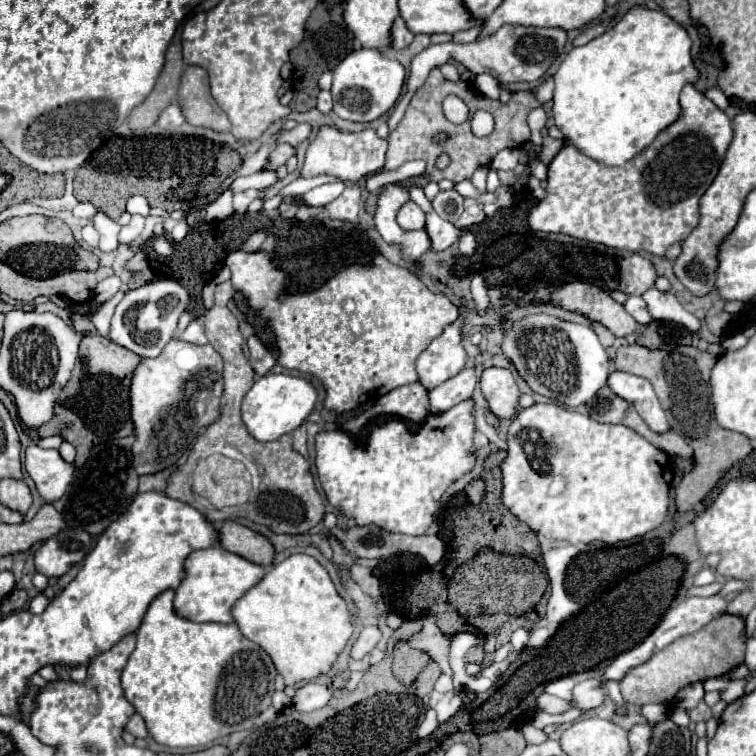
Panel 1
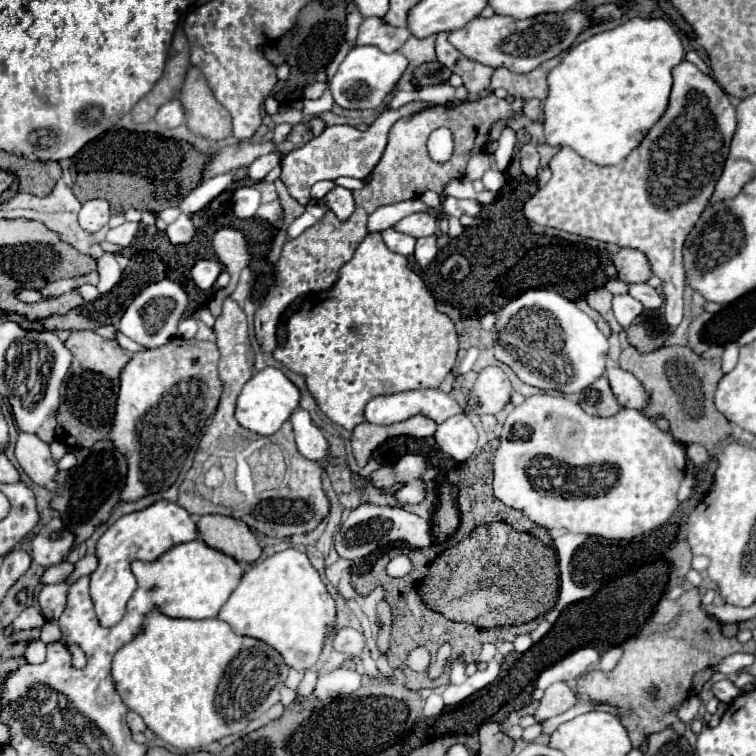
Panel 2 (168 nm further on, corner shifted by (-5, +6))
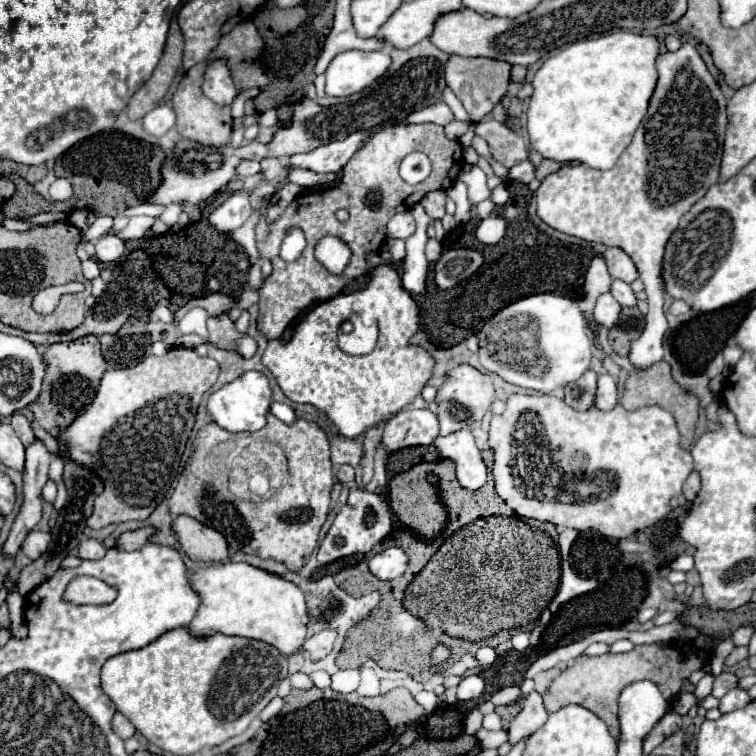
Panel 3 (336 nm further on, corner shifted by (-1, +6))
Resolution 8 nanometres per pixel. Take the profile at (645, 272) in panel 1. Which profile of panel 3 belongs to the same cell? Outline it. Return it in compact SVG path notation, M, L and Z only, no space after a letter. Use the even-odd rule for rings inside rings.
M611 247L611 249L607 249L603 253L603 259L605 259L607 269L609 269L609 273L611 273L613 279L621 279L625 283L633 283L639 277L637 267L633 265L631 257L623 249Z

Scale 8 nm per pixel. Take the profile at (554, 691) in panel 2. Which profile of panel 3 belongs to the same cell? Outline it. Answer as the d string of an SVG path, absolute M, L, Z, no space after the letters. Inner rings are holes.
M537 691L529 693L529 697L523 701L521 713L509 725L509 741L517 743L519 739L535 733L541 725L545 725L547 717L549 713L543 703L543 693L537 693Z

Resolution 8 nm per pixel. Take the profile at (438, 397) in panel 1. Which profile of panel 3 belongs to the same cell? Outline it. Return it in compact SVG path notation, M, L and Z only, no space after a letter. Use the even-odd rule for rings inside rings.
M407 409L389 419L381 443L391 453L411 445L431 445L437 435L439 421L431 409Z

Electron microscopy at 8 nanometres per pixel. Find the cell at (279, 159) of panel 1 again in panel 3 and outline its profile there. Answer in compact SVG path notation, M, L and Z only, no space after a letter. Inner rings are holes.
M241 161L237 167L239 175L257 175L261 171L261 163L259 161Z

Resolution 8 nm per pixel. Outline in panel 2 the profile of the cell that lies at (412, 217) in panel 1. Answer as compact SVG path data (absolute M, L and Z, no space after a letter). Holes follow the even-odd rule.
M413 213L409 217L403 217L399 223L393 225L393 229L401 231L401 233L407 233L411 237L429 237L430 235L435 235L439 250L445 247L449 241L449 236L438 231L435 219L431 215L427 215L427 213Z

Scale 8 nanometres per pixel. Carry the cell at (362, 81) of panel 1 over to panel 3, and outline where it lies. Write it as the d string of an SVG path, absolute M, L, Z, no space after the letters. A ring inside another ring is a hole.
M343 51L327 67L325 93L331 97L349 97L369 87L385 75L391 65L391 55L383 51Z

